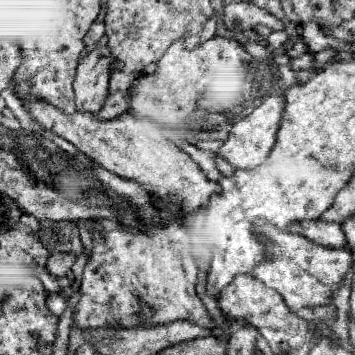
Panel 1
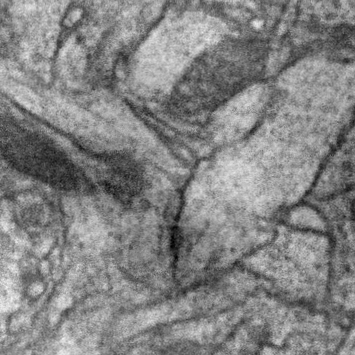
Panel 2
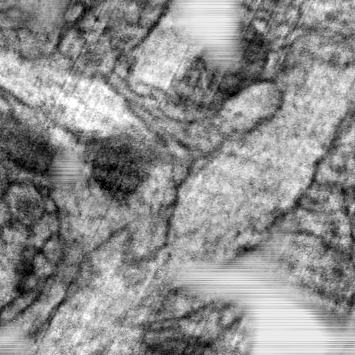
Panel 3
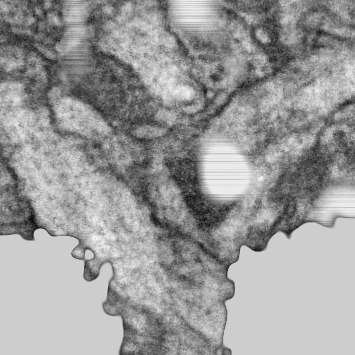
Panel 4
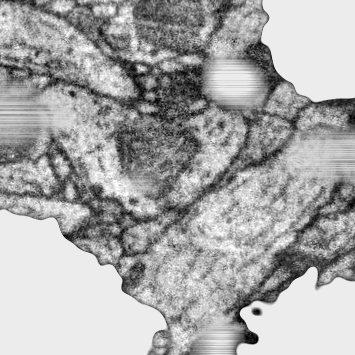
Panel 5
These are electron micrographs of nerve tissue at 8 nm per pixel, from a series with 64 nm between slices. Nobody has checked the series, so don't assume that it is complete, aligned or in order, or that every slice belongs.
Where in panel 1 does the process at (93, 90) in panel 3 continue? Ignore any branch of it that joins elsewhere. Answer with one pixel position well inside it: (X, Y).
(130, 147)

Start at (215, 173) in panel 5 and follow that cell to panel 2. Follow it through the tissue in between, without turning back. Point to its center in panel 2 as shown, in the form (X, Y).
(131, 210)

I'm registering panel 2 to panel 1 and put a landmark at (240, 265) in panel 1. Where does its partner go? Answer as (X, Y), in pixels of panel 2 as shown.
(218, 249)

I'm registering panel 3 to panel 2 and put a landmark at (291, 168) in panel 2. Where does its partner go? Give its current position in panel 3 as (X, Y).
(287, 170)

